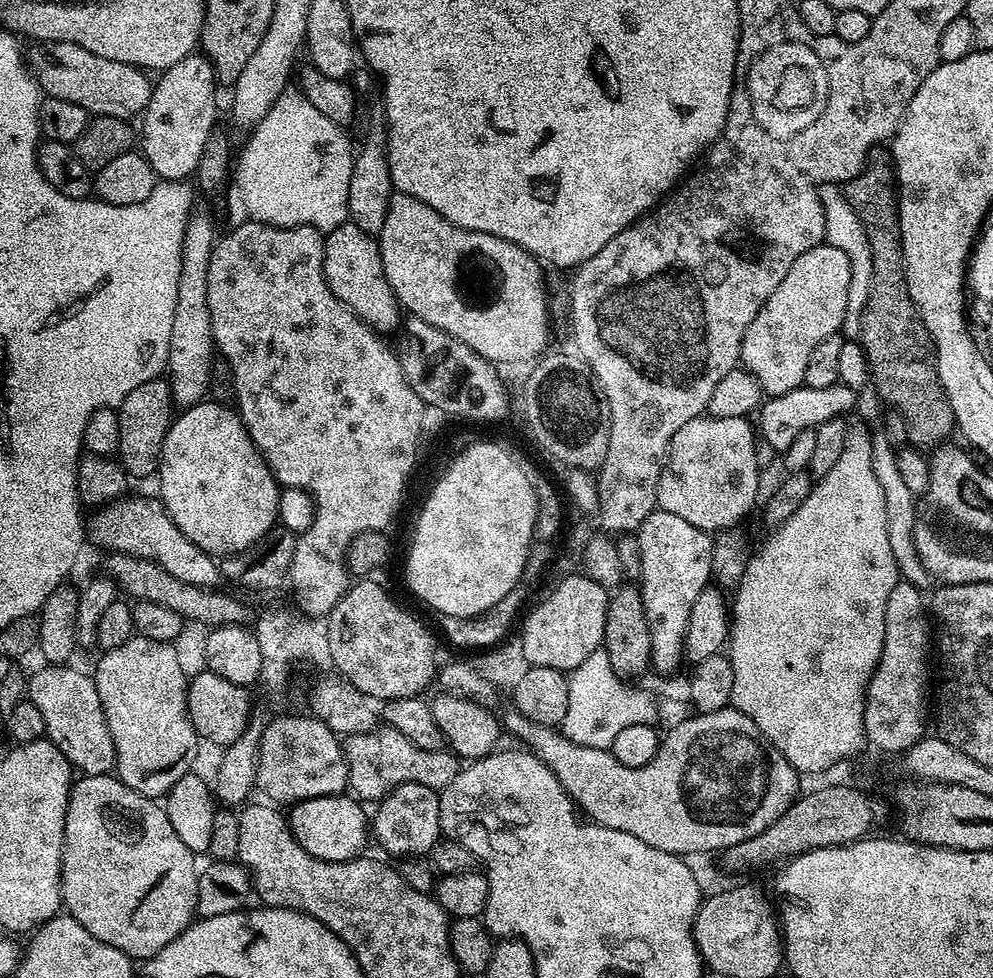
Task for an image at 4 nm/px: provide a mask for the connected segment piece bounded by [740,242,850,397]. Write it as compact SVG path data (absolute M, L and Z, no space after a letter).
M821 242L816 247L806 250L806 254L802 254L798 262L790 266L786 278L778 282L778 290L770 294L770 298L762 306L754 322L750 322L740 347L742 368L758 381L764 394L769 397L784 395L803 385L810 353L816 349L818 342L837 335L843 329L849 294L850 258L846 258L842 250L838 250L830 243Z

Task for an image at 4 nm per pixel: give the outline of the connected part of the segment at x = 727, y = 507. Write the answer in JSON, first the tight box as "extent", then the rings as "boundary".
{"extent":[656,414,760,534],"boundary":[[[709,414],[686,422],[668,447],[664,469],[656,487],[659,511],[678,514],[703,532],[719,534],[732,530],[756,504],[760,492],[760,460],[756,457],[758,436],[745,417],[720,418]]]}

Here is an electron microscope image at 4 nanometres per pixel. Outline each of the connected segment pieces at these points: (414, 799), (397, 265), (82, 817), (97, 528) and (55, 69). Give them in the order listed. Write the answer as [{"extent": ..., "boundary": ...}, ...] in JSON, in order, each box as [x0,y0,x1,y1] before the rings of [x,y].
[{"extent":[370,784,441,858],"boundary":[[[403,784],[395,788],[388,796],[379,801],[376,817],[370,820],[370,832],[386,851],[392,856],[399,858],[420,858],[431,853],[432,847],[437,840],[441,839],[440,831],[440,797],[437,789],[421,784]]]},{"extent":[378,192,548,366],"boundary":[[[404,192],[393,195],[378,243],[384,273],[405,313],[430,322],[430,326],[438,326],[438,330],[458,338],[480,356],[500,366],[520,364],[523,360],[532,362],[545,351],[543,348],[548,344],[548,296],[544,293],[544,276],[540,273],[542,264],[524,248],[494,234],[460,228],[426,206],[426,202]]]},{"extent":[60,774,198,962],"boundary":[[[107,774],[102,776],[81,775],[72,785],[72,793],[68,795],[68,809],[64,819],[64,863],[60,866],[60,890],[62,893],[62,904],[67,915],[74,917],[98,942],[106,942],[118,950],[122,950],[133,961],[143,962],[149,960],[162,946],[174,942],[178,934],[188,929],[189,924],[197,919],[196,903],[198,902],[198,867],[196,868],[197,857],[190,851],[182,838],[174,834],[174,826],[170,826],[170,818],[165,814],[163,807],[155,799],[138,794],[130,790],[115,775]]]},{"extent":[86,498,221,588],"boundary":[[[121,498],[103,505],[86,524],[86,536],[100,548],[108,548],[109,553],[125,552],[138,556],[141,560],[153,560],[162,570],[174,574],[178,582],[193,584],[199,588],[212,588],[215,580],[221,579],[217,561],[209,553],[203,552],[168,517],[168,512],[159,499],[128,500]]]},{"extent":[30,44,154,120],"boundary":[[[56,44],[53,49],[53,52],[36,52],[33,54],[33,56],[30,56],[31,71],[34,73],[36,79],[40,81],[40,90],[45,97],[51,98],[52,100],[65,100],[66,102],[74,102],[74,106],[82,106],[93,117],[116,116],[120,120],[128,120],[129,118],[133,118],[132,116],[139,117],[141,113],[144,112],[145,108],[151,100],[151,94],[154,85],[153,77],[148,77],[151,75],[149,75],[145,69],[135,68],[132,64],[114,62],[110,58],[98,58],[98,54],[90,54],[90,50],[86,50],[77,44]]]}]

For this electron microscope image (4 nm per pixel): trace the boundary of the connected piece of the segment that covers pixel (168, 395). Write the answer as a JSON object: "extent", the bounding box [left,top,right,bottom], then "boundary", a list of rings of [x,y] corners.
{"extent":[118,378,174,477],"boundary":[[[157,378],[134,386],[130,394],[118,406],[120,418],[119,463],[129,477],[157,475],[160,467],[160,455],[164,449],[164,439],[174,419],[172,386],[167,379]]]}

